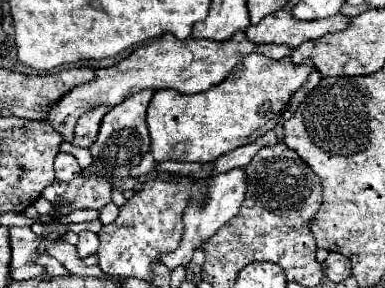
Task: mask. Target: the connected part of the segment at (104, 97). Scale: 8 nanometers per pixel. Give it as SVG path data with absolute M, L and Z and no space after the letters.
M243 31L233 35L233 39L229 41L209 41L209 39L205 41L205 39L193 39L193 37L177 39L175 35L167 33L157 41L153 41L151 45L143 45L135 49L127 59L119 61L117 65L95 69L95 79L89 81L87 85L79 85L71 89L67 95L63 95L63 99L55 103L55 107L51 105L51 109L47 111L47 119L43 119L43 123L51 125L65 141L71 141L77 119L99 105L115 107L123 103L127 97L143 89L153 89L153 91L173 89L183 95L201 93L213 85L219 85L223 79L227 79L227 75L243 61L243 57L253 51L271 59L281 59L291 55L287 47L267 47L267 45L247 43L247 39L243 39Z

